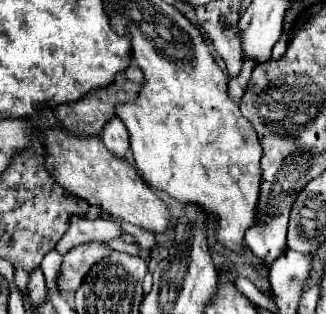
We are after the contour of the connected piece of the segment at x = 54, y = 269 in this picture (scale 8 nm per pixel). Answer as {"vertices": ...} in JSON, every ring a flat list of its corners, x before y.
{"vertices":[[51,250,51,252,45,254,45,258,41,262,41,270,43,270,45,278,47,278,47,286,55,286,53,282,57,280,57,272,59,272,61,260,63,260,63,256,57,254,57,250]]}

